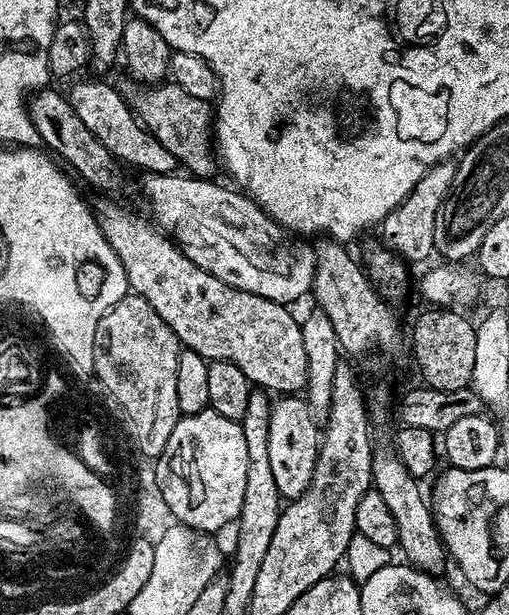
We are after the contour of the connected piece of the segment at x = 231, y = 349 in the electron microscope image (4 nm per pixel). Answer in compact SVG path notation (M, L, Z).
M99 196L93 202L93 209L105 240L109 240L109 248L113 248L113 252L117 252L117 260L121 260L130 293L149 300L153 312L157 312L157 316L161 316L161 320L173 328L180 347L197 352L213 362L237 364L237 368L241 368L241 372L245 372L251 381L252 387L260 391L275 396L295 396L306 391L307 365L300 319L294 318L284 303L265 300L265 296L253 296L253 292L241 292L241 288L233 288L225 284L225 280L217 280L217 276L193 264L193 260L189 260L189 256L185 256L182 249L158 225L137 218L121 203L114 202L111 196Z

